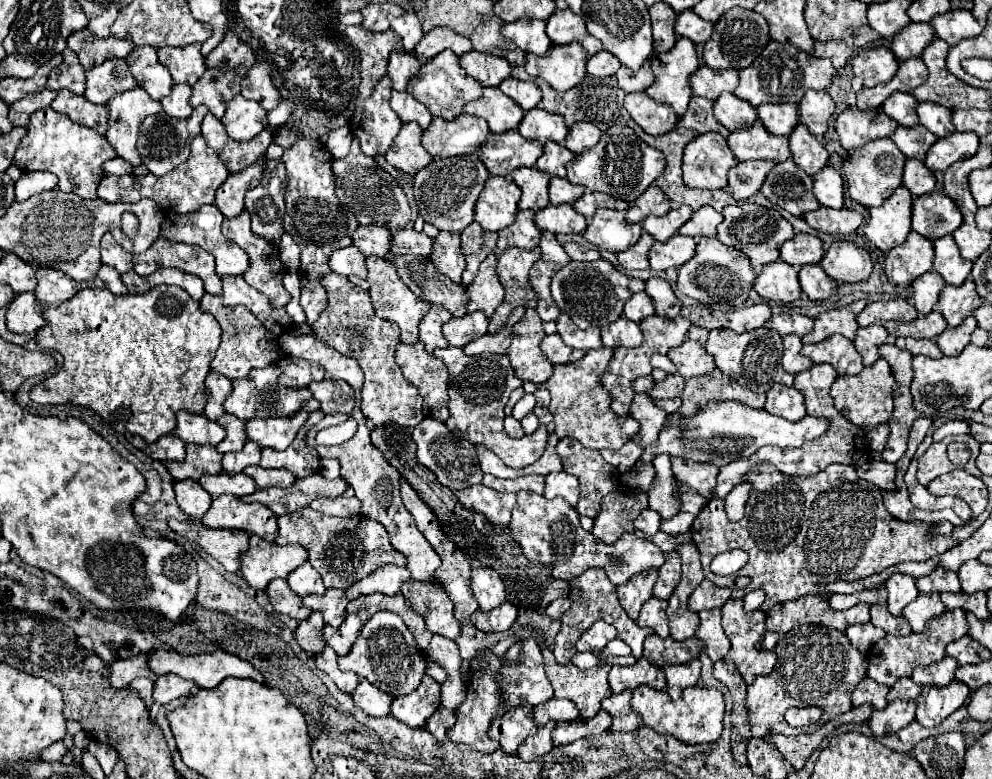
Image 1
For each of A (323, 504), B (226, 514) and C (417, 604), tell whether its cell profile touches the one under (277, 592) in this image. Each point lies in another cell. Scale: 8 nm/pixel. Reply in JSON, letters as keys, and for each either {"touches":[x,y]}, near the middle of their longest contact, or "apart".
{"A":"apart","B":"apart","C":"apart"}

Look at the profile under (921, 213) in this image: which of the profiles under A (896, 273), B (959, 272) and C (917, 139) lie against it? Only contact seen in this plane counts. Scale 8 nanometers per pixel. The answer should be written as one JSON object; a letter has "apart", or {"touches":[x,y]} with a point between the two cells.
{"A":{"touches":[922,235]},"B":{"touches":[942,236]},"C":"apart"}

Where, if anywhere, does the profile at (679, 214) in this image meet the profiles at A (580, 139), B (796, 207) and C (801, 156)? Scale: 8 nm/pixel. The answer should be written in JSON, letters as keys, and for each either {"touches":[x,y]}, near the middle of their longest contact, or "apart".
{"A":"apart","B":"apart","C":"apart"}

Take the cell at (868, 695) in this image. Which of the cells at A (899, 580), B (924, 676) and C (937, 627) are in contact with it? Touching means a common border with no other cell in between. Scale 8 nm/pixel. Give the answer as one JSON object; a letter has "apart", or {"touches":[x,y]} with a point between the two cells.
{"A":"apart","B":"apart","C":{"touches":[876,682]}}

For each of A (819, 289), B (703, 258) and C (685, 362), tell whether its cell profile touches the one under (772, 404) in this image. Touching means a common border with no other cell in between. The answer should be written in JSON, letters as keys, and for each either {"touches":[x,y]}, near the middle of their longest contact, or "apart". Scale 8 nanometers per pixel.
{"A":"apart","B":"apart","C":"apart"}

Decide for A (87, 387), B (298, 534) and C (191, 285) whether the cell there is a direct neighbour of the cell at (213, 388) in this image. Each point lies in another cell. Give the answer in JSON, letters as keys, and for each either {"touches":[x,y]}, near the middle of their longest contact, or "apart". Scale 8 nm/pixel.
{"A":{"touches":[206,391]},"B":"apart","C":"apart"}

